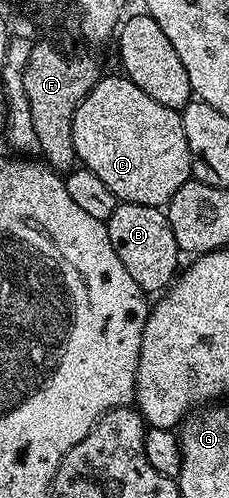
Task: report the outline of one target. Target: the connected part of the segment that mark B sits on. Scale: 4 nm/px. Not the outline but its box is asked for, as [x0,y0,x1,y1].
[107,202,179,293]

